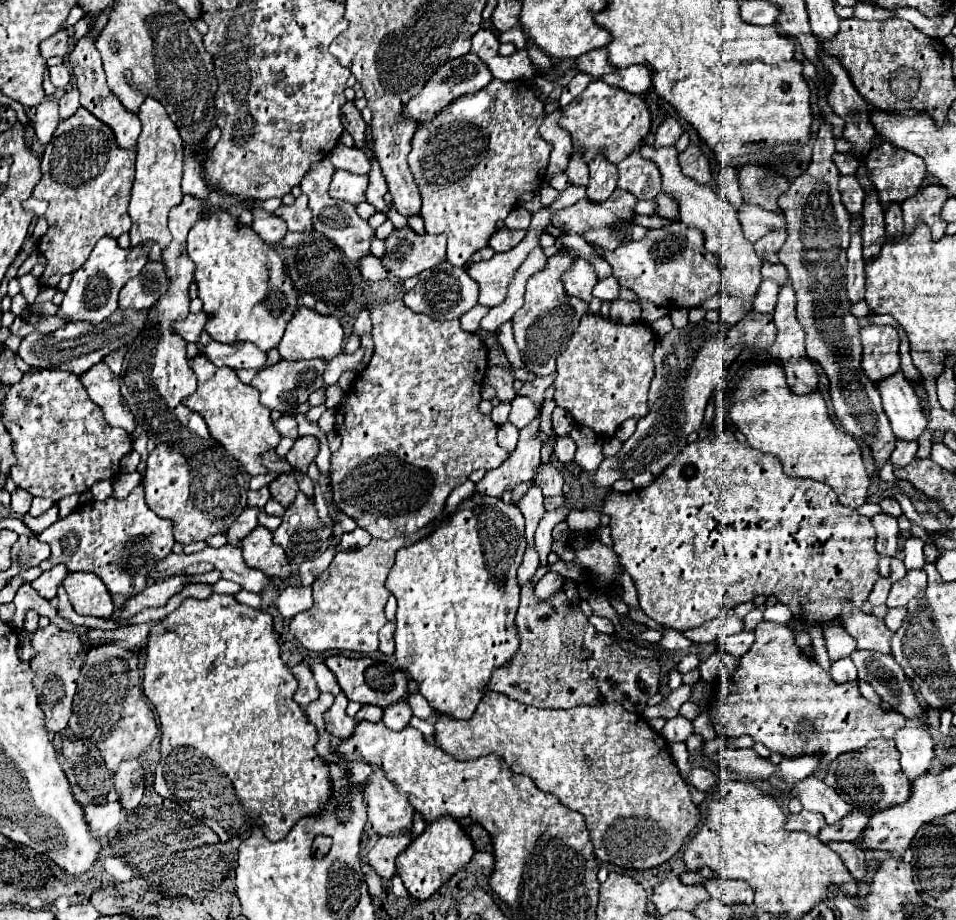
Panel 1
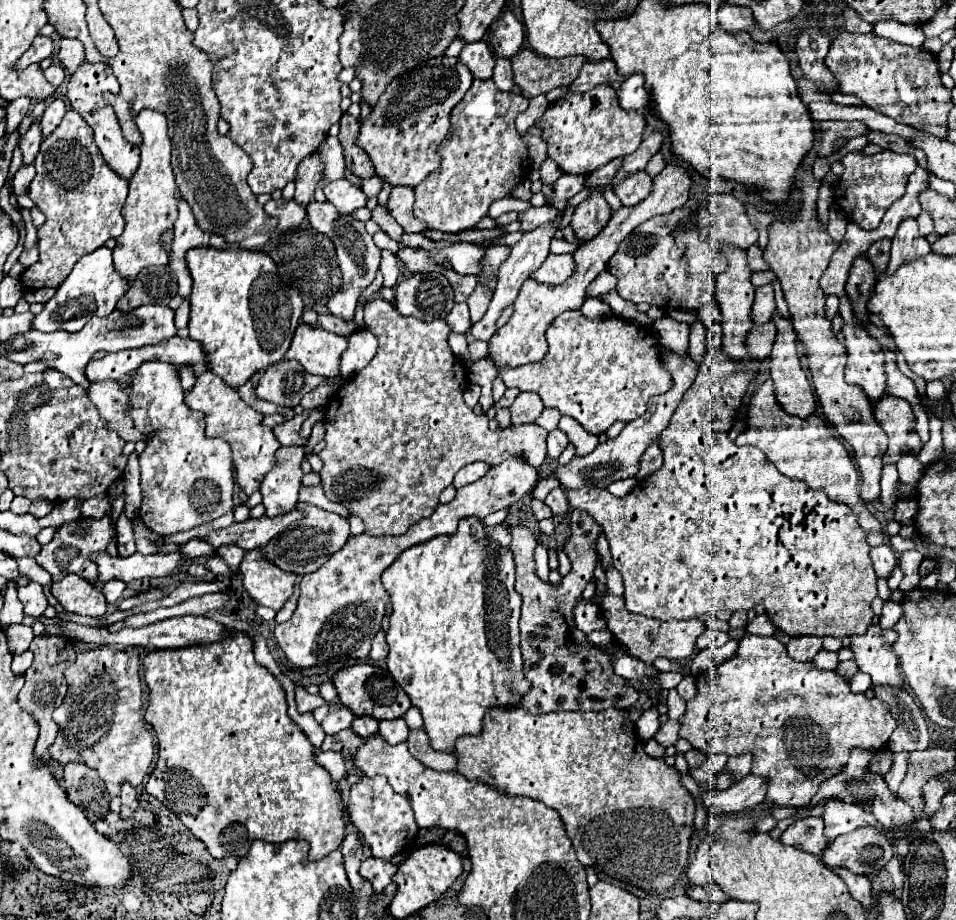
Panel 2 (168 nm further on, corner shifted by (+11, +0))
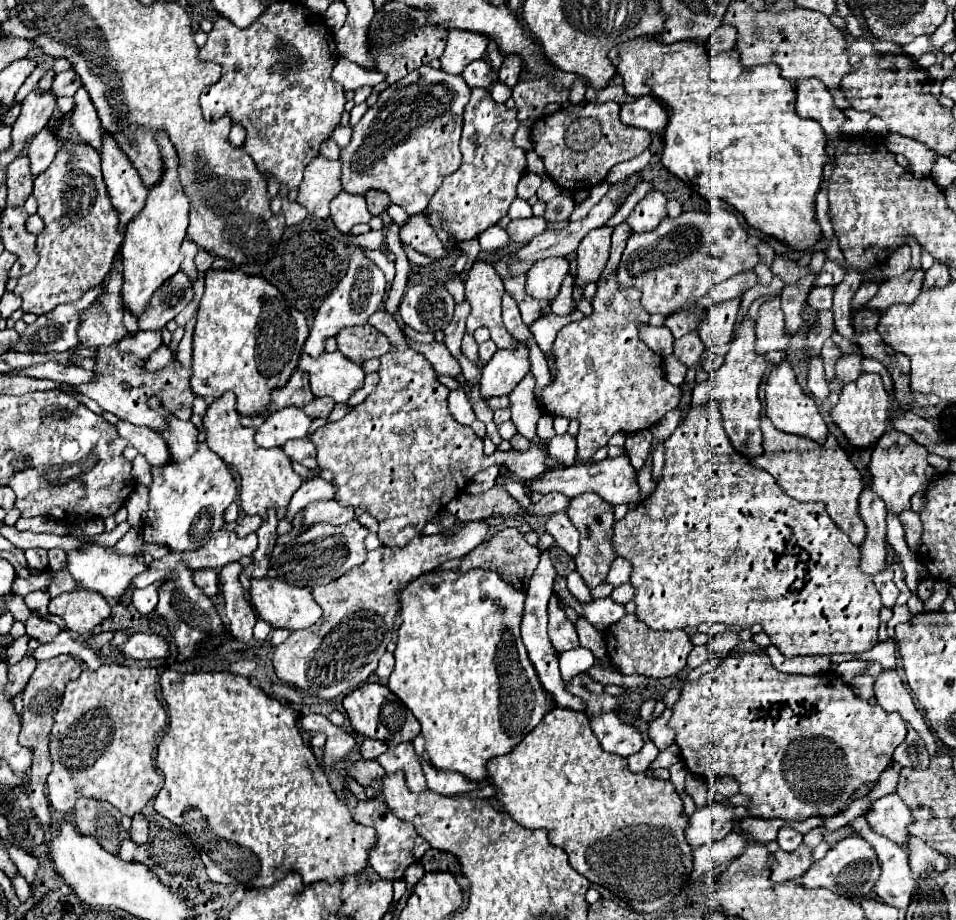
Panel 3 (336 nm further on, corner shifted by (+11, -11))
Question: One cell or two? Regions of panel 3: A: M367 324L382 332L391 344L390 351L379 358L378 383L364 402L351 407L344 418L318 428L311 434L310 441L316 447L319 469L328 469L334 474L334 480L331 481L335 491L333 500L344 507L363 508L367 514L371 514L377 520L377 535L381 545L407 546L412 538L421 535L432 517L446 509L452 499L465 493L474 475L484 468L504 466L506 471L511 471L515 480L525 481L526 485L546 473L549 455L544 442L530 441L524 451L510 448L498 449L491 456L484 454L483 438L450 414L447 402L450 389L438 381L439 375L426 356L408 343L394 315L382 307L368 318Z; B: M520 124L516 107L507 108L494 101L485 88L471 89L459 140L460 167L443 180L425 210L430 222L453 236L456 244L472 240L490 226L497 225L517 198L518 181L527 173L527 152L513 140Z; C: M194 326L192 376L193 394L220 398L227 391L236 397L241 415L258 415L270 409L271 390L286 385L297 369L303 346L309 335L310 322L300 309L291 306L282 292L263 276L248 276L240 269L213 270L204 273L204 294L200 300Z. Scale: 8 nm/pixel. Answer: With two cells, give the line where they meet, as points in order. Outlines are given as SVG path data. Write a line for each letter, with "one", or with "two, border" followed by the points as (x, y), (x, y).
A: one
B: one
C: one

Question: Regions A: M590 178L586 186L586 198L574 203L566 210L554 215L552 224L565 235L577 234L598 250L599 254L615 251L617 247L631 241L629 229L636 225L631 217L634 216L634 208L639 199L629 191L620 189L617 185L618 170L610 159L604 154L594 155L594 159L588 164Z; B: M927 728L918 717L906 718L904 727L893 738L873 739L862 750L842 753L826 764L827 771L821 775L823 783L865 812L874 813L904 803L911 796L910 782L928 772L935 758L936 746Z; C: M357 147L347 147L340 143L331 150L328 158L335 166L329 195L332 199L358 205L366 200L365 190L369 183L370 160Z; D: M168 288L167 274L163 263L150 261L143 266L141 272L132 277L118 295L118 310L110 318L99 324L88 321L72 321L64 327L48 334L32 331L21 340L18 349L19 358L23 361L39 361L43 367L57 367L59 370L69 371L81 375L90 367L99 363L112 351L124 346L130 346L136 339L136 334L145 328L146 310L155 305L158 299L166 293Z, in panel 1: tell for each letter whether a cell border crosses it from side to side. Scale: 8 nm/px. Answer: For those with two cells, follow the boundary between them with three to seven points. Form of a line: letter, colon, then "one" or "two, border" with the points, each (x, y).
A: two, border (617, 185), (612, 190), (612, 193), (602, 201), (585, 198)
B: two, border (893, 738), (894, 745), (899, 754), (900, 769), (909, 782)
C: two, border (335, 170), (342, 168), (367, 175)
D: two, border (118, 310), (131, 308), (145, 310)

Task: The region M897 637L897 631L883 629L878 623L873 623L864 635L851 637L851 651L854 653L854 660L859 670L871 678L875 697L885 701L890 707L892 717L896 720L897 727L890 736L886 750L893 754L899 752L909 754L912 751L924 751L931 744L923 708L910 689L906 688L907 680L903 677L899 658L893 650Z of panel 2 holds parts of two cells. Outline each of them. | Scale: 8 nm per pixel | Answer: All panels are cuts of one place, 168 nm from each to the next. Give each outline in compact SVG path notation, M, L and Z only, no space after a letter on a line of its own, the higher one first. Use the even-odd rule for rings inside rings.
M873 623L864 635L851 637L854 660L859 670L869 675L872 686L906 689L907 680L893 650L897 637L897 631L883 629L878 623Z
M873 686L875 697L885 701L891 715L896 720L896 730L892 732L886 750L891 753L924 751L931 746L923 708L910 689L894 689Z

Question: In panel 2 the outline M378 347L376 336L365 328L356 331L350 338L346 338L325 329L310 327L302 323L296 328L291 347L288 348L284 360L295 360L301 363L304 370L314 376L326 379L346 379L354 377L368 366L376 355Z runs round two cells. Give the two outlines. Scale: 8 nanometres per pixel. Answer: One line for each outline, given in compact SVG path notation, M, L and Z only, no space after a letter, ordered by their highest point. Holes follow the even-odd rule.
M302 323L296 328L284 360L301 363L304 370L314 376L326 379L341 378L341 357L348 344L349 338Z
M363 328L349 338L349 344L341 357L341 378L351 378L368 366L378 351L376 336Z

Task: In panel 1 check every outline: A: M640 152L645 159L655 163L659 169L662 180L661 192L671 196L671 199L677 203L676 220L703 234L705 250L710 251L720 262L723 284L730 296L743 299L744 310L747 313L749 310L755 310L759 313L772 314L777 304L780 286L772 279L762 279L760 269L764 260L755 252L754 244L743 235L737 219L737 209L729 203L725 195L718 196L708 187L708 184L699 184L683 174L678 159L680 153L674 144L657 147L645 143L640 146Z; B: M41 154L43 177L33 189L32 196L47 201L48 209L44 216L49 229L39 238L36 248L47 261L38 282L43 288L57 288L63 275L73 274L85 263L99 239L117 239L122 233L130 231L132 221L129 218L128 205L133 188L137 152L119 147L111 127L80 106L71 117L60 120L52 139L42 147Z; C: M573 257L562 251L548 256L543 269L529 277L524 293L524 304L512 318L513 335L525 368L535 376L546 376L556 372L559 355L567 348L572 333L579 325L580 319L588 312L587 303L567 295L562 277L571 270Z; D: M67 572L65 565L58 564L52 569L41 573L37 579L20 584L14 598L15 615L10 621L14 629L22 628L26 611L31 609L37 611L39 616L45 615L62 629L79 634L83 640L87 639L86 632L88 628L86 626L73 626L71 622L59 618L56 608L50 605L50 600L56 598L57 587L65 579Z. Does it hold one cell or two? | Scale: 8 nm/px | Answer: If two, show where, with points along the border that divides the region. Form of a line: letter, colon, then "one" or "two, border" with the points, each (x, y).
A: two, border (762, 279), (752, 298), (752, 309)
B: one
C: one
D: two, border (30, 582), (41, 595), (49, 600)

